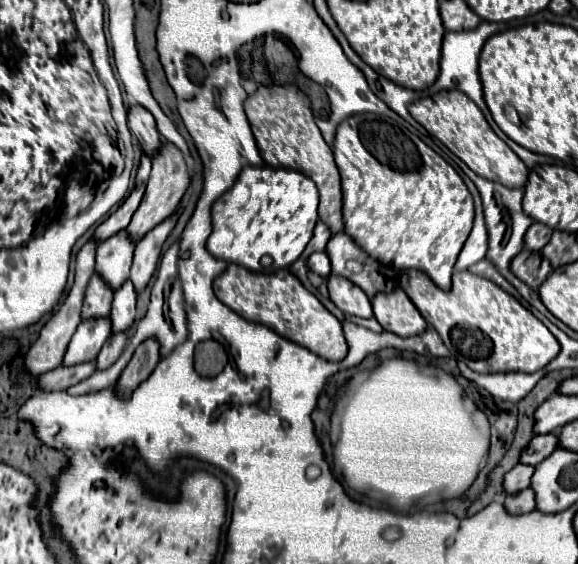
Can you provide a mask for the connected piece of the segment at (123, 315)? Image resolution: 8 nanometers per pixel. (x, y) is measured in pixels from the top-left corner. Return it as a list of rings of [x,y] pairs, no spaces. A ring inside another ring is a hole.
[[[127,280],[113,298],[113,308],[111,308],[111,326],[113,326],[113,334],[115,332],[125,332],[133,326],[135,322],[135,288],[133,284]]]

